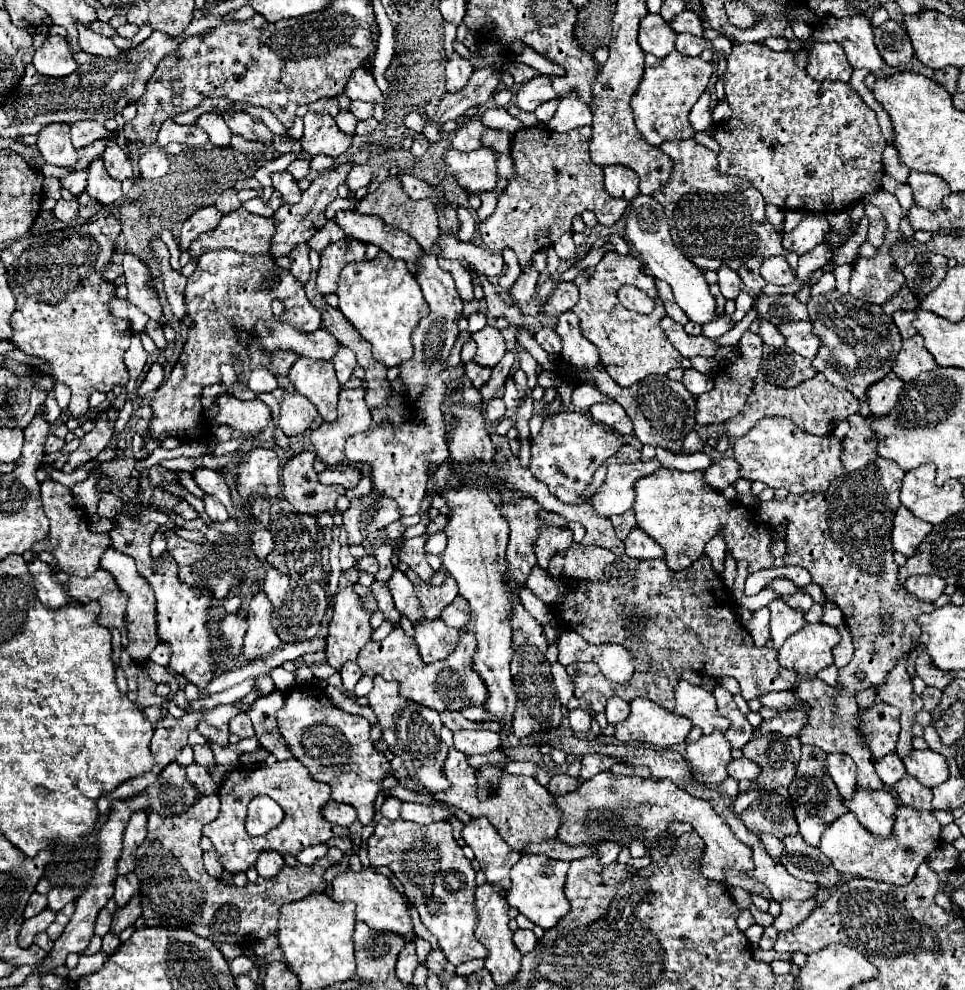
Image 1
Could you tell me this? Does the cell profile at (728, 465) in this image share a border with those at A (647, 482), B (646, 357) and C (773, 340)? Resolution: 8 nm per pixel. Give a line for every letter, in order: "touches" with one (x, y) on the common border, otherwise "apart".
A: touches (708, 485)
B: apart
C: apart

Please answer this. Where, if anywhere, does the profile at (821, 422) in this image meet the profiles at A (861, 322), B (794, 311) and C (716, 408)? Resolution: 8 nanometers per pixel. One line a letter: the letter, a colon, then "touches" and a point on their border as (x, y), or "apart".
A: touches (837, 386)
B: apart
C: touches (743, 406)

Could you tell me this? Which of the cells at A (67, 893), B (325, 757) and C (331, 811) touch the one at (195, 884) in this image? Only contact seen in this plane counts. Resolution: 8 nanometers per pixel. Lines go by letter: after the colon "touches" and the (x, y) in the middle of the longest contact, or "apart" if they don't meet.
A: apart
B: apart
C: apart

